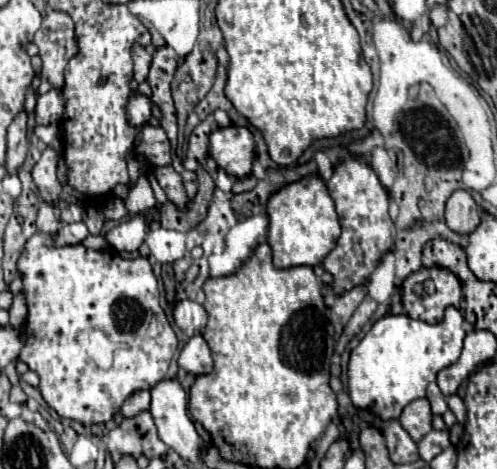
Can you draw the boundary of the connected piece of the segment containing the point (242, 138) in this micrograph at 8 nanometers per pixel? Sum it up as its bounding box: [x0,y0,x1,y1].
[210,126,254,178]

